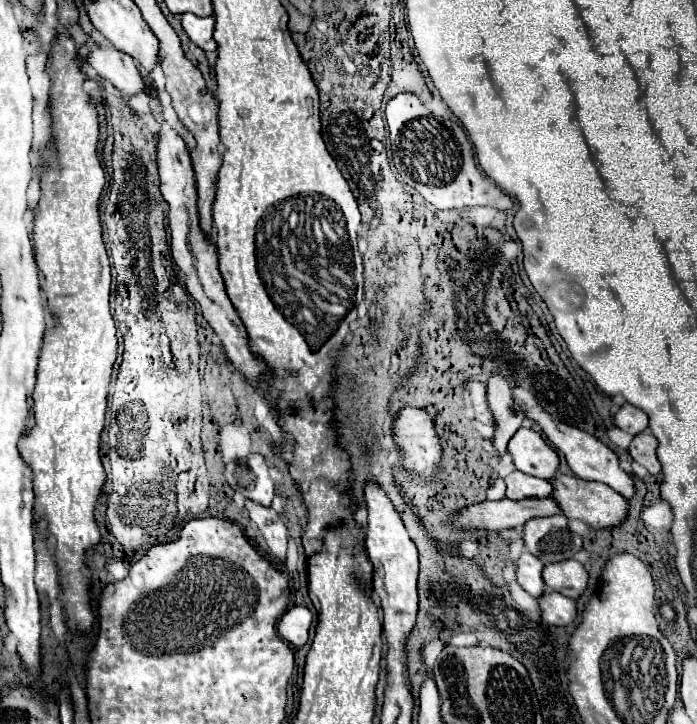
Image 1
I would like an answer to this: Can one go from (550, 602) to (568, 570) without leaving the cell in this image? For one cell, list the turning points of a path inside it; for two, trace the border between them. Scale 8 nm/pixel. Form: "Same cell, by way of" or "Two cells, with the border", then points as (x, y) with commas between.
Two cells, with the border (547, 589), (552, 589), (554, 590), (554, 592), (563, 594), (568, 598), (573, 598), (576, 601)

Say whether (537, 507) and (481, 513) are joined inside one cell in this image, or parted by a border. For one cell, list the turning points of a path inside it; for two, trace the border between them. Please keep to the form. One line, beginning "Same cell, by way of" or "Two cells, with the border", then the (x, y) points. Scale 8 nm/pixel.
Same cell, by way of (524, 513)

